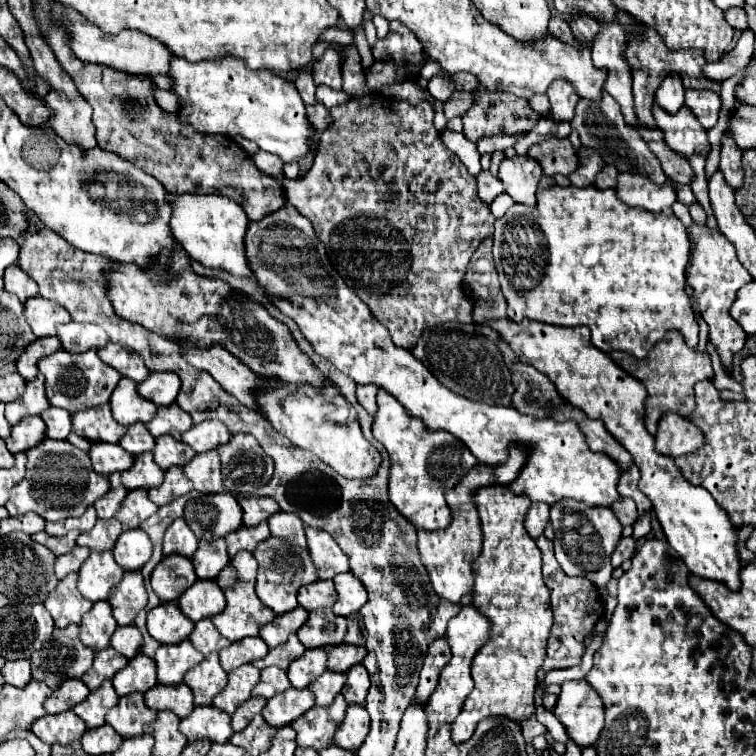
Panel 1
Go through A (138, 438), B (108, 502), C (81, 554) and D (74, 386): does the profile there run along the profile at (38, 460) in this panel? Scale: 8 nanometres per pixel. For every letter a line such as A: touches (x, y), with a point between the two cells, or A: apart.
A: apart
B: touches (106, 492)
C: apart
D: apart

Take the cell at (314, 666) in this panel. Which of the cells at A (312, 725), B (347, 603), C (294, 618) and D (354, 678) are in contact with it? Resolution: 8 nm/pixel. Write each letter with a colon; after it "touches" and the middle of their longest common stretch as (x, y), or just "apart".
A: apart
B: apart
C: apart
D: apart

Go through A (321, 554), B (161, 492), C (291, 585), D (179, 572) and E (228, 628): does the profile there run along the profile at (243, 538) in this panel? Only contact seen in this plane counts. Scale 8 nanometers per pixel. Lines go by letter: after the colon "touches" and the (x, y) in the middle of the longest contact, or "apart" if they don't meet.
A: apart
B: apart
C: touches (260, 542)
D: apart
E: touches (241, 550)

